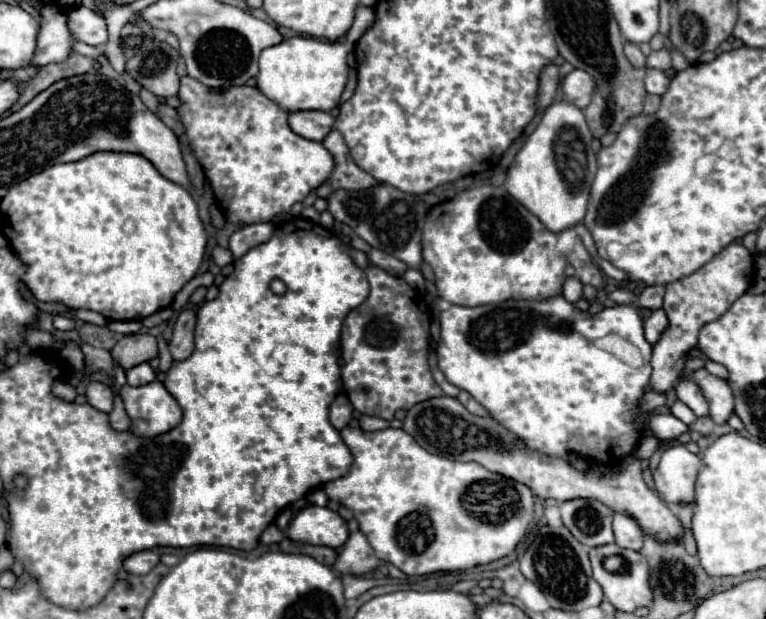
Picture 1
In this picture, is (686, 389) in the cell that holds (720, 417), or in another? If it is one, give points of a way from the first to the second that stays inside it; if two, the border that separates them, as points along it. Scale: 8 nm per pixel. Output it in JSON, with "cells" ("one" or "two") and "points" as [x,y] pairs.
{"cells":"two","points":[[684,376],[690,376],[690,378],[693,379],[695,383],[700,387],[700,390],[702,391],[704,398],[706,398],[709,404],[709,415]]}

